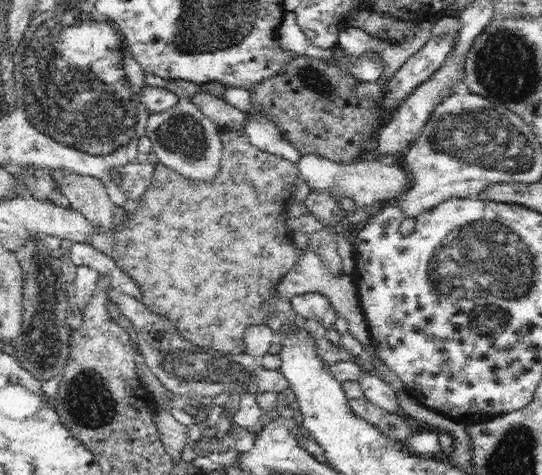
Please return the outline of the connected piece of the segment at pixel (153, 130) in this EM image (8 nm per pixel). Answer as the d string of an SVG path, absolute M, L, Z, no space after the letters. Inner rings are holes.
M182 98L180 103L170 109L149 115L145 136L152 142L158 164L188 178L210 181L221 165L223 146L218 129L219 127L208 119L191 99Z

